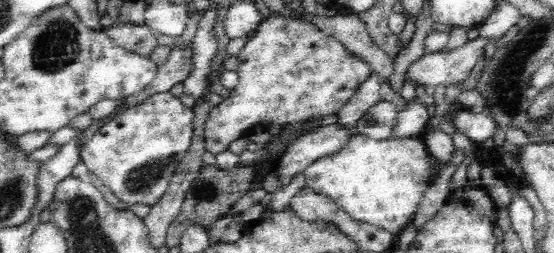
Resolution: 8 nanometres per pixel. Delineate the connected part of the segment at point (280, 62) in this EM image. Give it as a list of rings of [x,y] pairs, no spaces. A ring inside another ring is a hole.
[[[284,16],[264,18],[237,57],[240,59],[238,82],[227,99],[212,107],[205,122],[205,149],[212,154],[229,150],[230,142],[248,136],[258,125],[266,128],[273,122],[284,127],[337,113],[373,71],[367,62],[320,27],[306,20]]]

